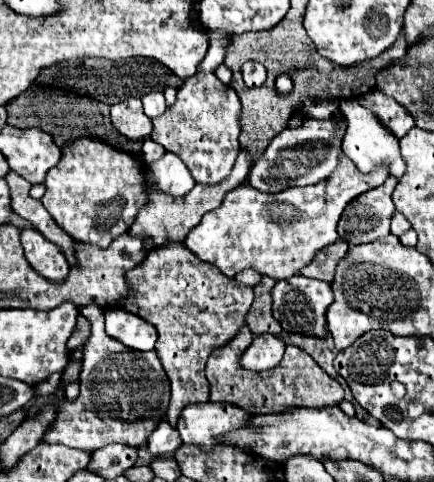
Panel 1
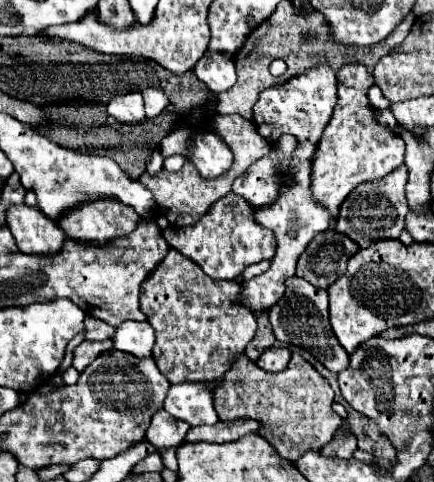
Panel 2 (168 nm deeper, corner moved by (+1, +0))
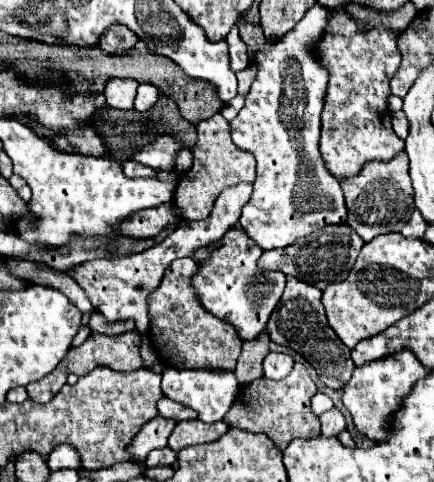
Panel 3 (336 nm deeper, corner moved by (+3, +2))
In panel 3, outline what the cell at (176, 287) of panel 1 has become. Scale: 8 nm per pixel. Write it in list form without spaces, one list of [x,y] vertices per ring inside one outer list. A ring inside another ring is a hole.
[[[180,258],[174,260],[164,274],[162,284],[152,292],[150,296],[150,338],[152,344],[156,346],[158,352],[158,360],[166,366],[172,368],[224,368],[224,370],[234,370],[234,364],[240,356],[242,350],[242,342],[238,340],[234,328],[230,324],[226,324],[220,318],[214,318],[210,312],[206,312],[192,290],[192,276],[196,272],[198,264],[192,258]]]

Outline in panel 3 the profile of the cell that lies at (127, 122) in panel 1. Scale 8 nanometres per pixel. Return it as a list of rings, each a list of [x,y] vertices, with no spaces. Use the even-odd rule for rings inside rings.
[[[130,78],[108,80],[108,84],[104,88],[104,96],[106,96],[108,106],[118,108],[118,110],[130,110],[134,104],[136,88],[138,88],[138,82],[130,80]]]

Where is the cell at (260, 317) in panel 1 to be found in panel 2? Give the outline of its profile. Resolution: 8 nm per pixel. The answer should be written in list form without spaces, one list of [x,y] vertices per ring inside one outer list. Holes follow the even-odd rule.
[[[262,310],[260,314],[258,314],[258,330],[256,330],[256,336],[252,338],[252,342],[246,346],[246,354],[248,354],[248,358],[250,360],[258,360],[258,356],[260,356],[260,352],[264,350],[264,348],[270,348],[270,346],[274,346],[274,342],[276,342],[276,336],[272,334],[272,326],[270,326],[270,322],[268,322],[268,310]]]

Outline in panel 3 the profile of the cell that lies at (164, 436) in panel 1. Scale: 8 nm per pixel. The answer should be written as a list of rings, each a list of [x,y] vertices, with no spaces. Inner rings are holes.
[[[162,398],[158,400],[158,410],[160,410],[160,416],[166,416],[166,418],[172,418],[176,422],[182,422],[182,420],[190,420],[190,418],[196,418],[198,412],[194,412],[192,408],[186,408],[170,398]]]

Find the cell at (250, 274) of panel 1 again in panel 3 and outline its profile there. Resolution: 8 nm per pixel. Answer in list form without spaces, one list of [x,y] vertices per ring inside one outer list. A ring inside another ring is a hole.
[[[332,224],[320,228],[320,232],[314,232],[310,236],[304,236],[302,240],[296,240],[294,244],[278,250],[268,250],[258,260],[258,266],[264,270],[280,270],[286,276],[294,276],[298,280],[304,280],[306,284],[312,284],[320,290],[334,282],[346,280],[346,274],[354,266],[358,252],[362,250],[364,240],[346,224]]]

